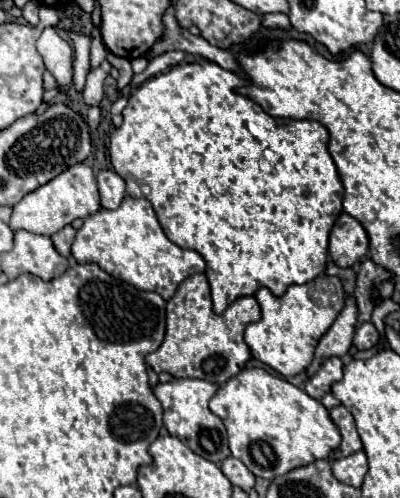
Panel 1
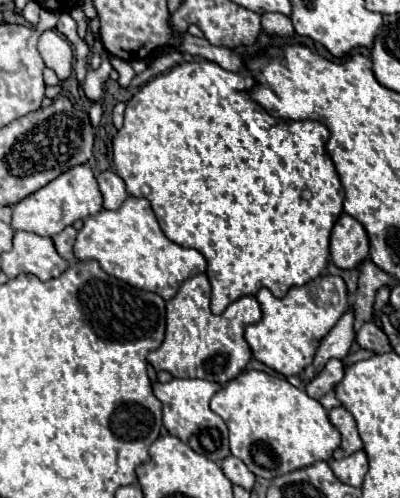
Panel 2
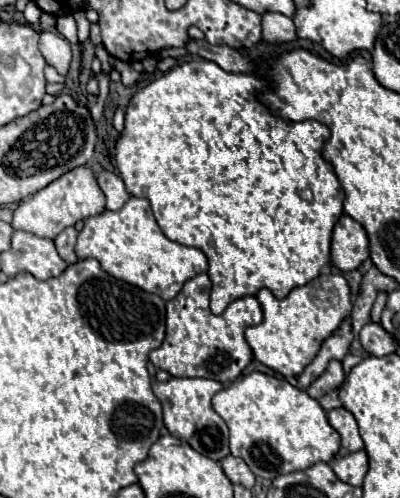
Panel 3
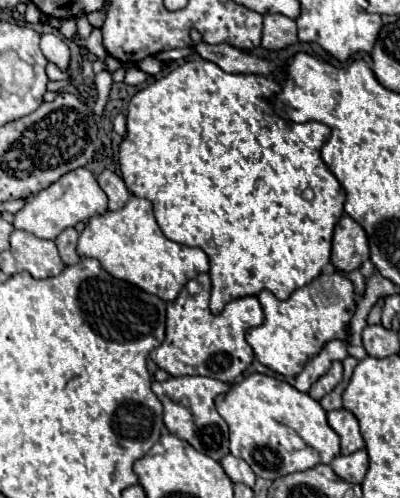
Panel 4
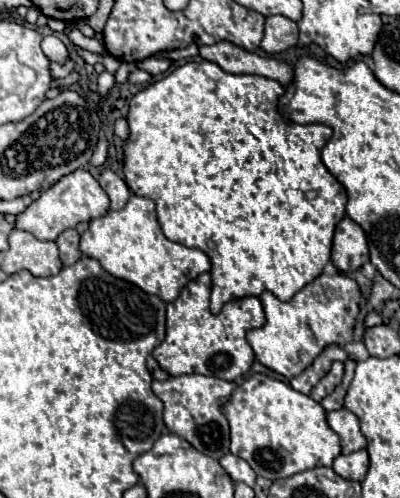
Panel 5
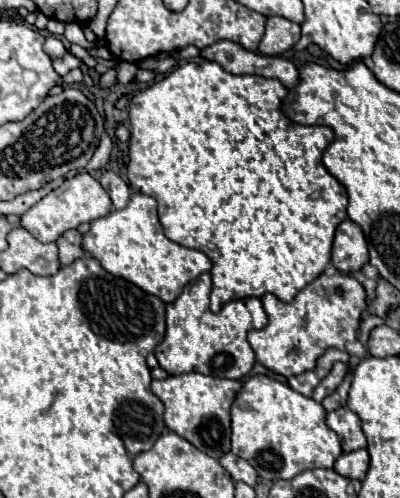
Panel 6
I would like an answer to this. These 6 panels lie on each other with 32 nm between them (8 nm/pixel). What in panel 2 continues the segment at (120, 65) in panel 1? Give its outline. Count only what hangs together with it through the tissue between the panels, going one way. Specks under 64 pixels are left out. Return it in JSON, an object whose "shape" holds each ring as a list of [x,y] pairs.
{"shape":[[[109,54],[110,63],[119,74],[118,83],[122,87],[129,86],[136,75],[135,71],[131,66],[131,63],[126,62],[125,60],[122,60],[120,58],[116,58],[116,57],[112,58],[112,57],[115,57],[115,56],[112,56],[111,54]]]}

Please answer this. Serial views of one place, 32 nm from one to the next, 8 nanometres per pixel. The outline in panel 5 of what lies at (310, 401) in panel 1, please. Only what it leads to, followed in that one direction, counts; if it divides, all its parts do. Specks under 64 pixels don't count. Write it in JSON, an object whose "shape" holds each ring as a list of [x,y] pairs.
{"shape":[[[252,374],[240,382],[222,410],[230,422],[230,452],[244,458],[262,478],[290,478],[316,466],[330,466],[340,456],[340,438],[326,424],[326,410],[286,382]]]}

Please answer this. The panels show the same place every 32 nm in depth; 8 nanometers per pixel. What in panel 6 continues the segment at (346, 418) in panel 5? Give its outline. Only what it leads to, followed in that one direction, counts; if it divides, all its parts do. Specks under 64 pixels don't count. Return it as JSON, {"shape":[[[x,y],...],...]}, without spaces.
{"shape":[[[342,406],[334,412],[328,412],[326,414],[326,424],[338,434],[344,452],[366,448],[366,436],[362,432],[360,418],[350,408]]]}

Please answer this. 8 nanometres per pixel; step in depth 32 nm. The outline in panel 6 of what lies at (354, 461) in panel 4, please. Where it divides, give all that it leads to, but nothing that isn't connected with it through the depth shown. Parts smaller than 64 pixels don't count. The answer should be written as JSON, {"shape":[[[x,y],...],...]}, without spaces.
{"shape":[[[362,448],[362,450],[354,450],[354,452],[348,452],[348,454],[342,454],[336,464],[334,464],[334,470],[344,476],[344,478],[356,478],[356,480],[362,480],[368,472],[368,466],[370,466],[370,456],[368,452]]]}

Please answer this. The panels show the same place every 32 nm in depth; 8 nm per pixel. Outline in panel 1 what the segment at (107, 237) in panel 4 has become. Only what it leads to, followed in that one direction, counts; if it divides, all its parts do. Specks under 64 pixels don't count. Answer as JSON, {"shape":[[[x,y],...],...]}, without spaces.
{"shape":[[[128,196],[116,210],[100,208],[96,214],[88,216],[84,226],[76,232],[72,256],[82,264],[96,262],[110,276],[124,280],[134,288],[156,292],[164,300],[174,296],[182,280],[206,270],[206,262],[196,250],[180,248],[166,238],[152,204],[146,198],[132,196]]]}

